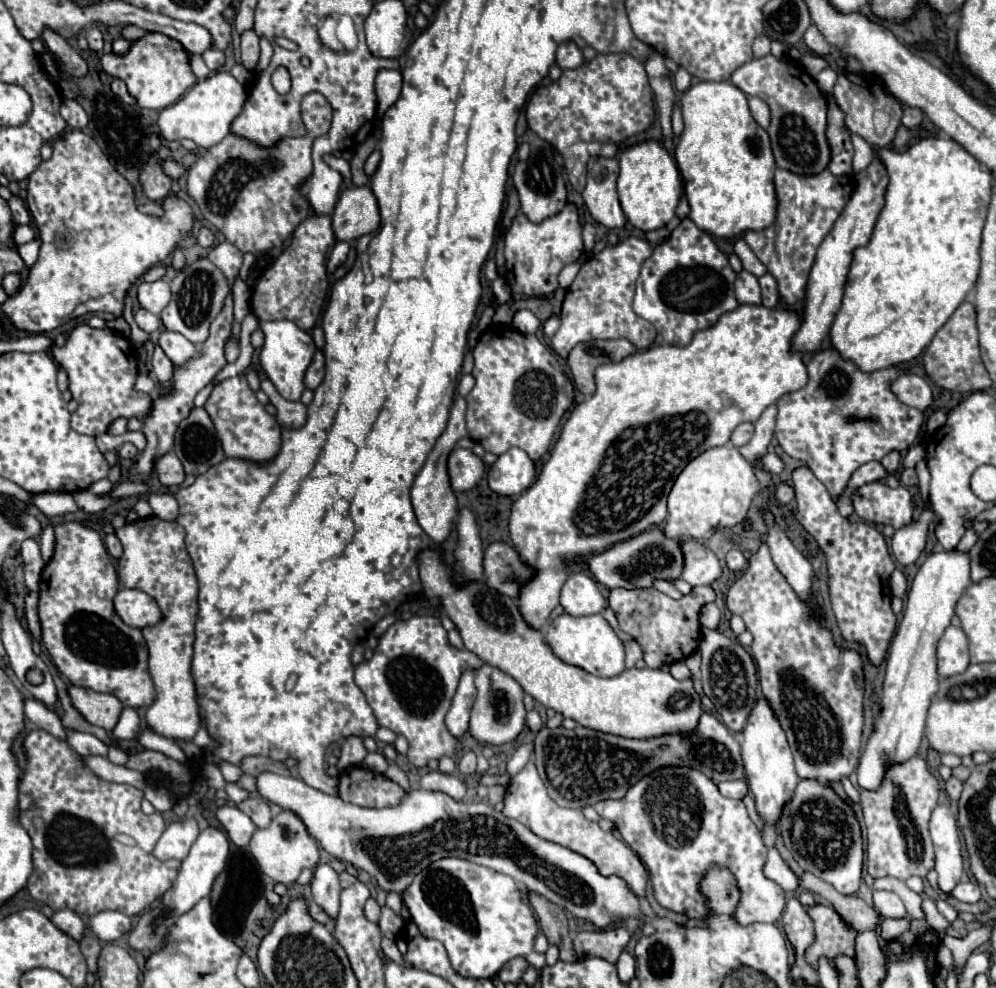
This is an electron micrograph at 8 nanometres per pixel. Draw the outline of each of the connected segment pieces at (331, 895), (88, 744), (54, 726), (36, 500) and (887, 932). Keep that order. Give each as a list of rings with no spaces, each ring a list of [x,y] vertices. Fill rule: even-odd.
[[[318,864],[314,868],[314,878],[310,882],[312,898],[318,906],[322,906],[332,918],[338,914],[338,896],[340,896],[340,882],[338,874],[332,870],[330,864]]]
[[[68,732],[68,746],[74,748],[80,756],[90,756],[90,754],[96,754],[96,756],[106,756],[108,752],[108,746],[98,740],[94,734],[84,734],[84,732]]]
[[[26,698],[26,700],[24,700],[24,714],[26,714],[26,718],[30,718],[38,728],[46,730],[46,732],[52,734],[54,738],[66,740],[66,730],[62,728],[58,714],[50,712],[42,702],[38,702],[38,700],[34,700],[34,698],[32,698],[32,700]]]
[[[44,492],[44,494],[34,494],[30,498],[32,498],[32,504],[38,506],[42,510],[42,514],[48,516],[48,518],[58,516],[58,514],[70,514],[70,512],[78,510],[72,494]]]
[[[884,918],[882,920],[882,938],[892,940],[904,934],[904,930],[910,930],[910,918]]]

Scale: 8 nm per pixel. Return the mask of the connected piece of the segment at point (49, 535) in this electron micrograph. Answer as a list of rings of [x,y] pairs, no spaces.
[[[46,528],[42,532],[42,540],[40,540],[40,550],[42,550],[42,560],[48,562],[54,554],[54,530]]]

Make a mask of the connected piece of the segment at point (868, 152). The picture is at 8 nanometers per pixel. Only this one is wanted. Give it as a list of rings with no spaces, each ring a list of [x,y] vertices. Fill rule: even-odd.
[[[846,130],[850,134],[850,140],[852,140],[852,146],[854,146],[854,170],[860,172],[864,170],[870,160],[872,160],[872,148],[870,146],[864,146],[864,140],[858,136],[858,134],[852,134],[850,130]]]

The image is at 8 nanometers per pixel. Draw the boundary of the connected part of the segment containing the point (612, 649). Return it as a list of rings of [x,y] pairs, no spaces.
[[[560,614],[554,620],[550,620],[544,638],[546,644],[562,662],[578,666],[594,676],[618,676],[620,672],[624,672],[624,646],[602,614],[592,616]]]

